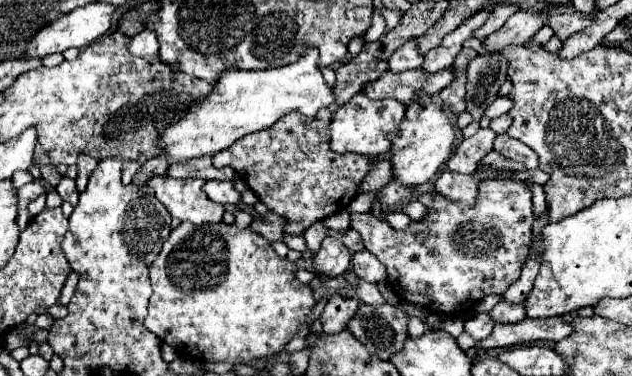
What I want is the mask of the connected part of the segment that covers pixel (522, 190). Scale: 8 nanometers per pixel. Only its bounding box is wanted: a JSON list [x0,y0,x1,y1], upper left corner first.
[350,179,535,313]

